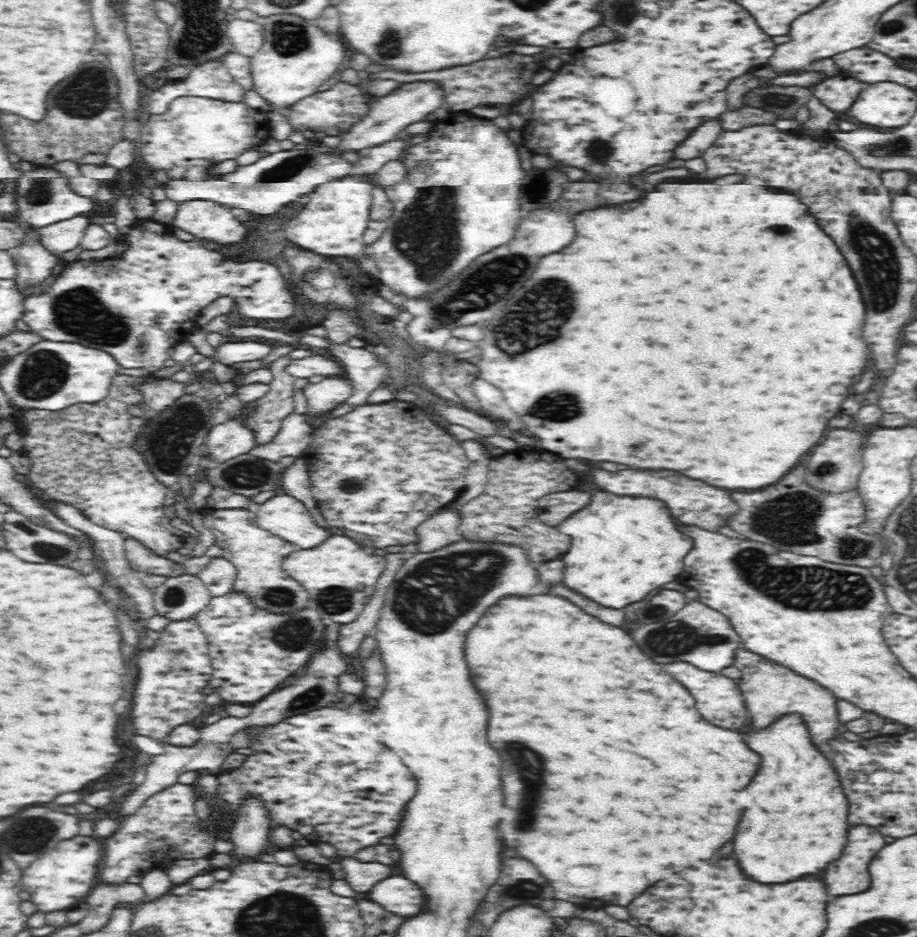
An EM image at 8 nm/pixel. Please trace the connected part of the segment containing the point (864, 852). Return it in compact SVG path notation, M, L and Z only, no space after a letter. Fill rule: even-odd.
M854 826L842 856L824 872L824 884L832 896L866 892L870 884L868 866L884 846L884 836L872 826Z

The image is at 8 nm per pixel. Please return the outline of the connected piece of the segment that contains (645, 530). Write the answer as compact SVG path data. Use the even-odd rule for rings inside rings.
M595 485L594 487L590 493L596 492L594 498L591 497L592 502L556 527L558 532L570 536L572 540L568 552L563 554L564 576L561 584L563 588L568 588L574 594L592 600L604 608L620 610L624 606L644 600L652 590L679 579L676 574L680 574L684 557L691 549L691 538L680 534L680 529L674 526L676 523L668 518L671 514L664 512L665 506L660 502L632 502L632 498L612 498L612 494Z

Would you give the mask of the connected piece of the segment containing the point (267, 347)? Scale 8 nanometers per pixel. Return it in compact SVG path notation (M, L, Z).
M235 341L220 344L215 348L214 360L222 366L232 366L238 362L254 362L262 360L270 354L273 344L255 341Z

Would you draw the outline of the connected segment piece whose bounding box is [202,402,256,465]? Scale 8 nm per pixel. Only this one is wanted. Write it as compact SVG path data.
M256 402L244 404L238 418L229 418L223 424L216 424L204 439L204 449L208 451L206 458L212 462L222 462L247 454L255 446L253 434L244 429L242 422L254 414Z

